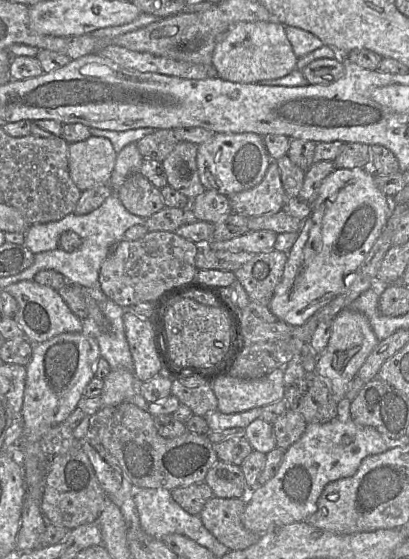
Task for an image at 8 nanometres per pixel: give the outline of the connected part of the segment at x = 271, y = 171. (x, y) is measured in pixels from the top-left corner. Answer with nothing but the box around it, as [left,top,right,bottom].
[228,161,287,218]

